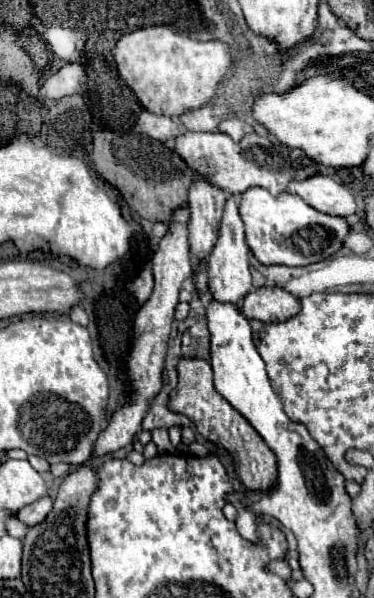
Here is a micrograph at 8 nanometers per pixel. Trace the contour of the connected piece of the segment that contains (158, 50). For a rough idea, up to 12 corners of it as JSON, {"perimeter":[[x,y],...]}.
{"perimeter":[[151,27],[113,57],[143,107],[205,105],[231,65],[221,41]]}

